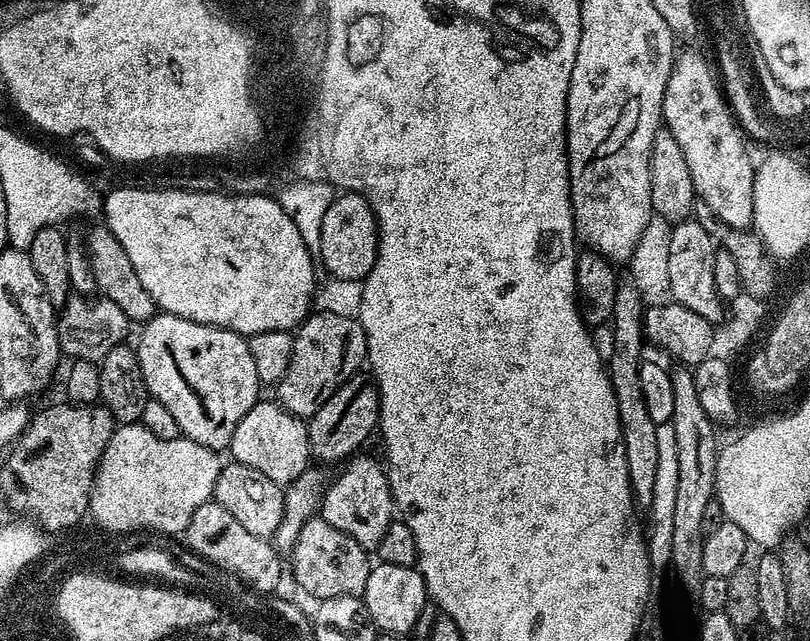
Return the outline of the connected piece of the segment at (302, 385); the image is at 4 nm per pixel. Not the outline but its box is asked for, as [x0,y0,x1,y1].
[275,311,368,416]

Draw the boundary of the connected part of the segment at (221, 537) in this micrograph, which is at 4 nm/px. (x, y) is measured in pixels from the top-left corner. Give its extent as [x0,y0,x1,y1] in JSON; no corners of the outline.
[187,502,280,594]

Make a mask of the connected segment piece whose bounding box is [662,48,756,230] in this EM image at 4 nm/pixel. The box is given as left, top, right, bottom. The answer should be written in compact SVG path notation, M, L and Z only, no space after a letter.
M688 48L672 61L672 73L666 82L662 102L663 127L674 134L674 142L682 146L682 155L694 178L697 197L728 230L748 230L752 223L752 191L756 168L744 145L745 133L718 83L717 73L700 52Z

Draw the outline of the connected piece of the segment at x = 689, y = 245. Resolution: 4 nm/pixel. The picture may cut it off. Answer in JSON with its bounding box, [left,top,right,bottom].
[670,218,725,322]

